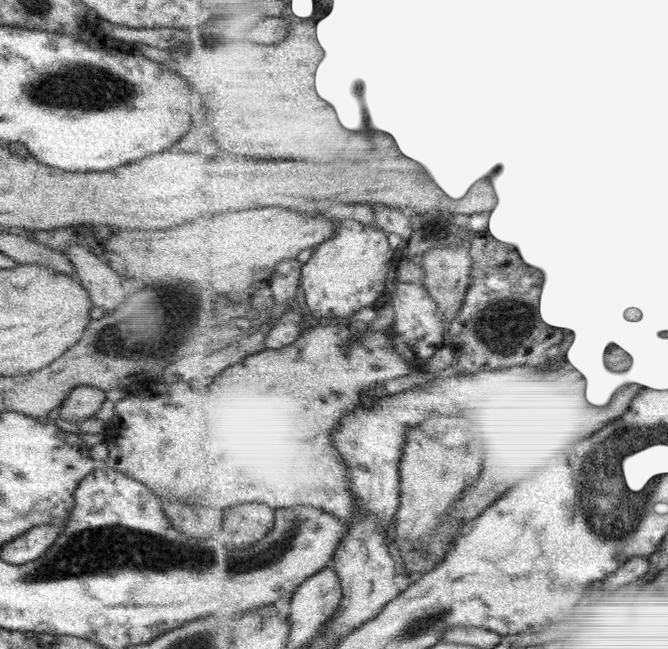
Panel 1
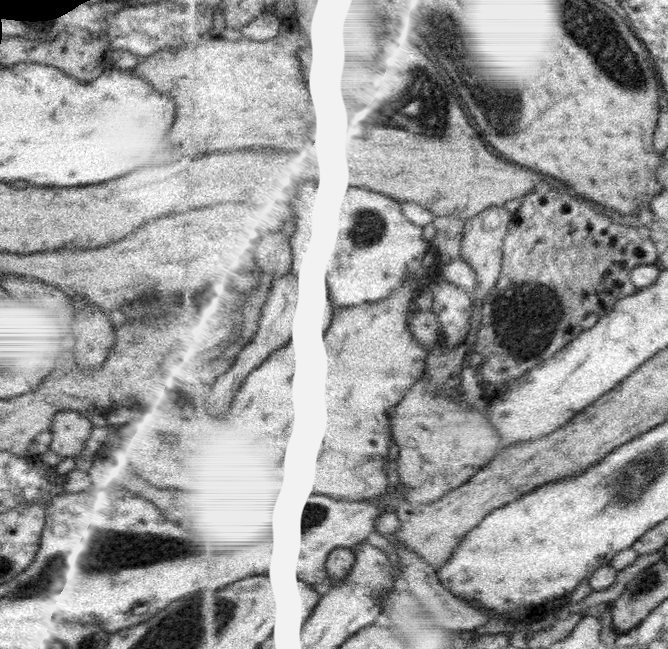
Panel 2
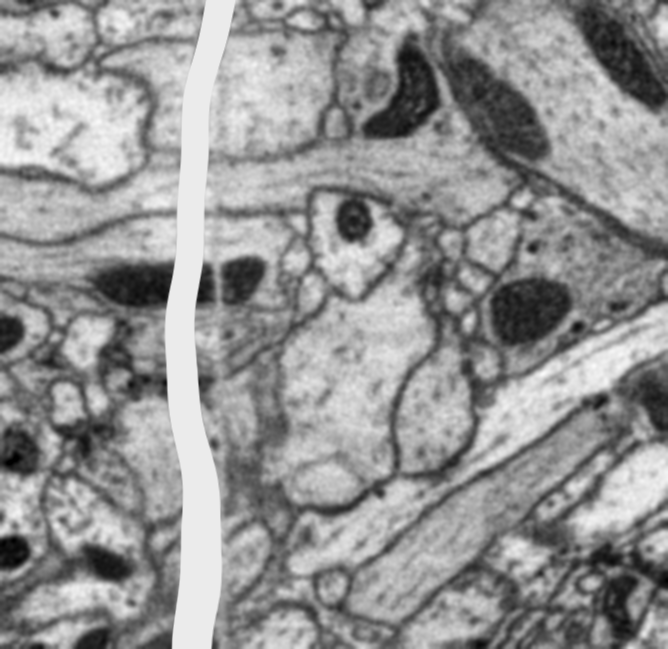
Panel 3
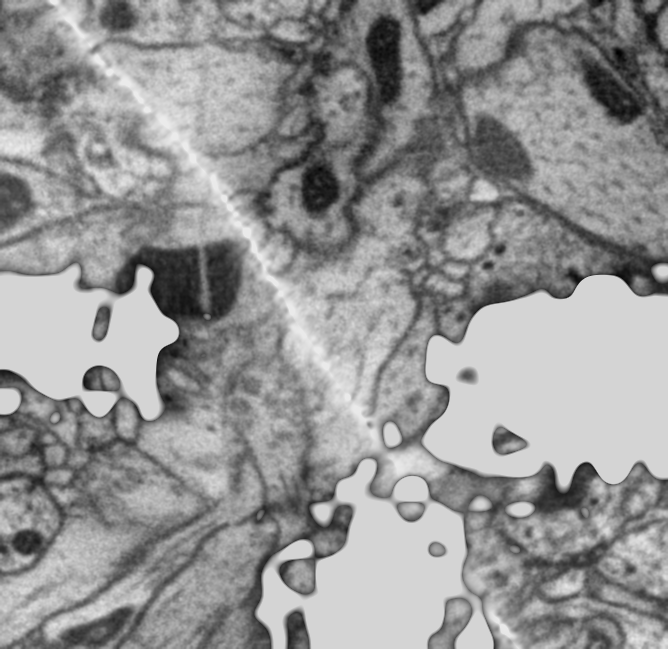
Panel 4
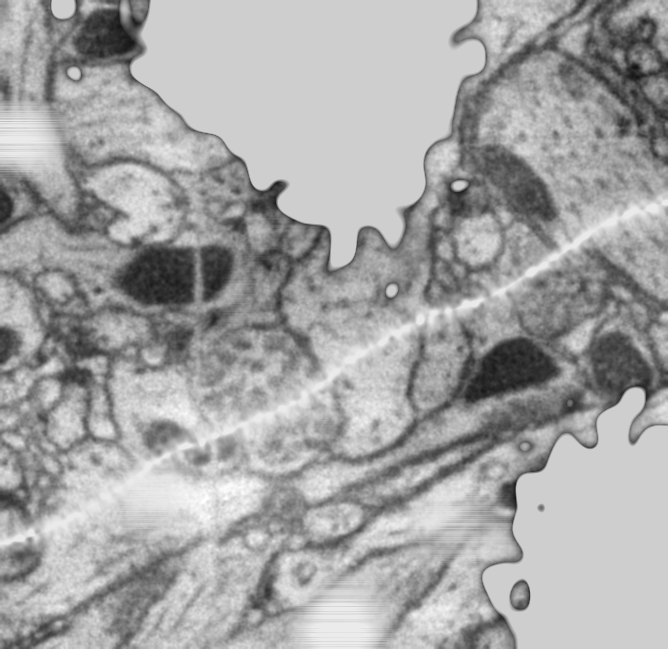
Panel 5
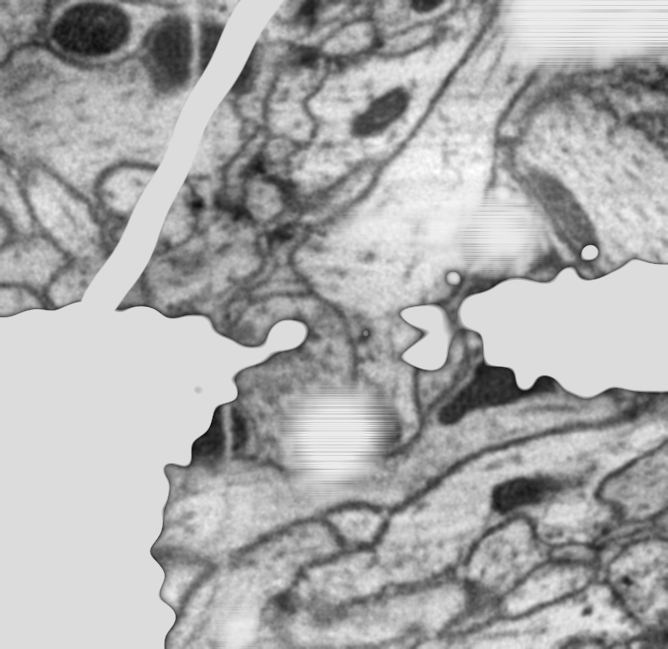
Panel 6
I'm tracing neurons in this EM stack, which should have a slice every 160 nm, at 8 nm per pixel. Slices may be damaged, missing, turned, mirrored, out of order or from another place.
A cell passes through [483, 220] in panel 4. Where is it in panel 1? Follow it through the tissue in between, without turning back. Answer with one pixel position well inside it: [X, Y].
[449, 270]

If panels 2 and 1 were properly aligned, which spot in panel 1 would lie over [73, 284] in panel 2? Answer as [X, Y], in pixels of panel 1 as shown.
[93, 265]

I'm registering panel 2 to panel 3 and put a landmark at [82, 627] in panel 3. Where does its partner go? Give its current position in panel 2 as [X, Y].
[83, 611]

